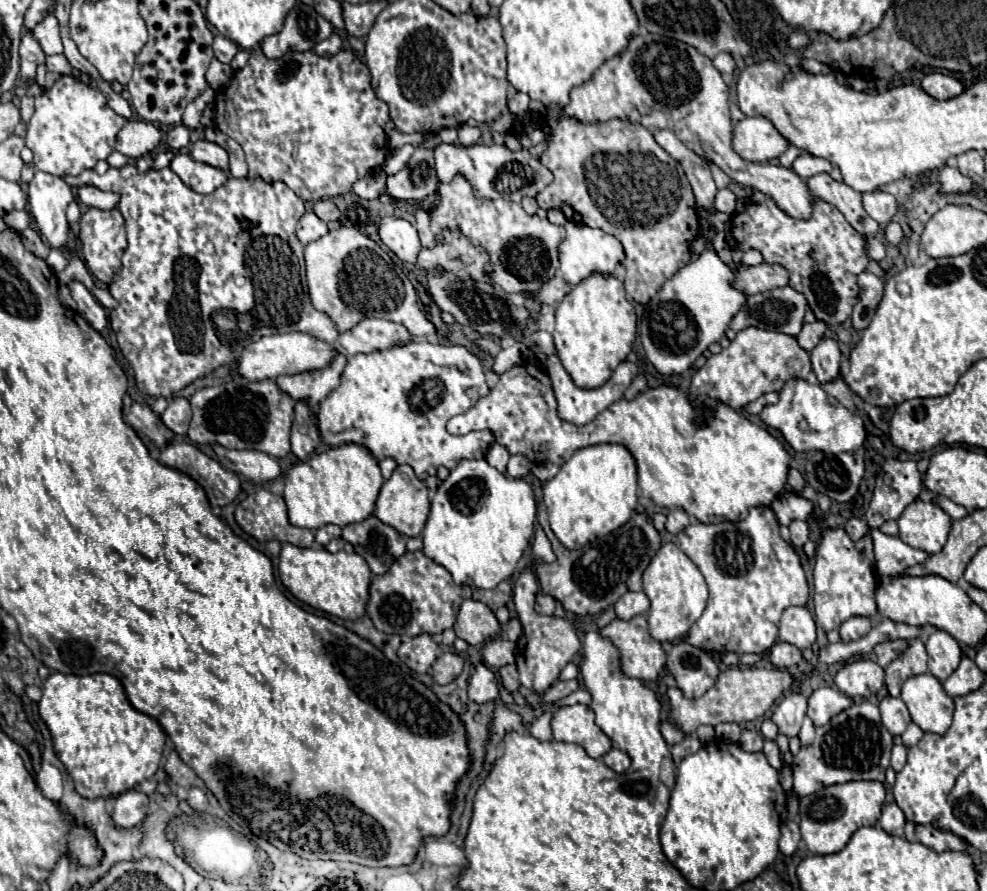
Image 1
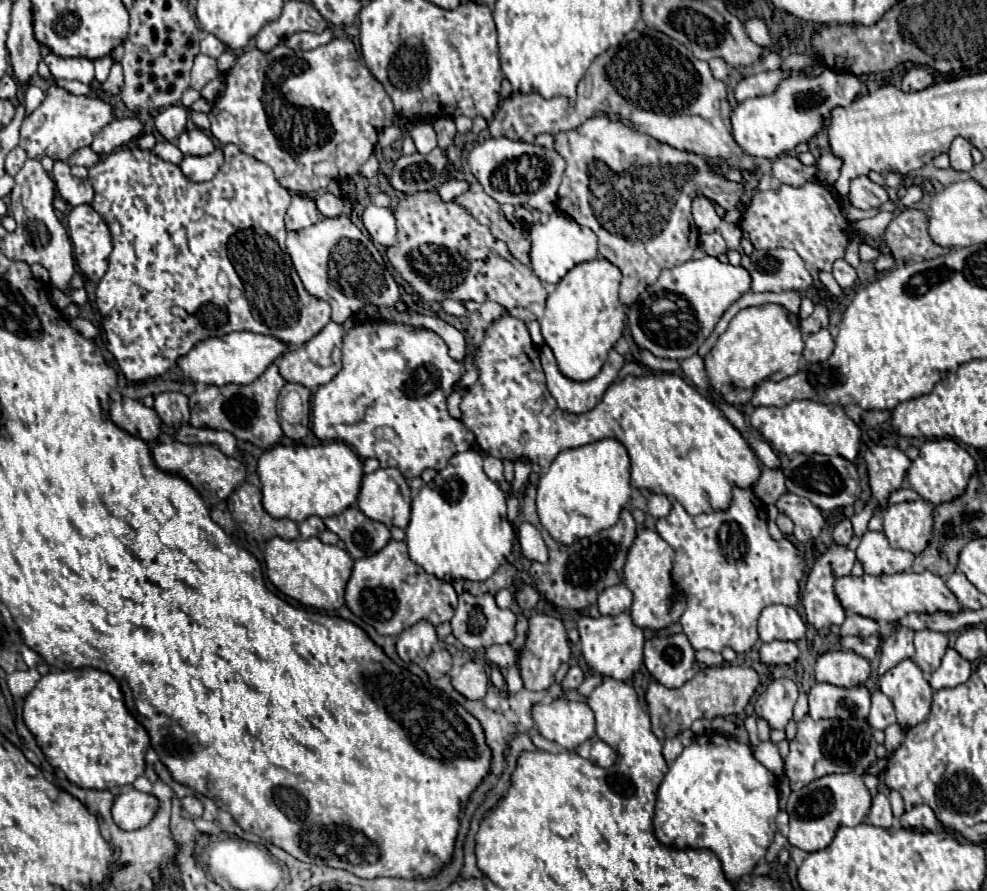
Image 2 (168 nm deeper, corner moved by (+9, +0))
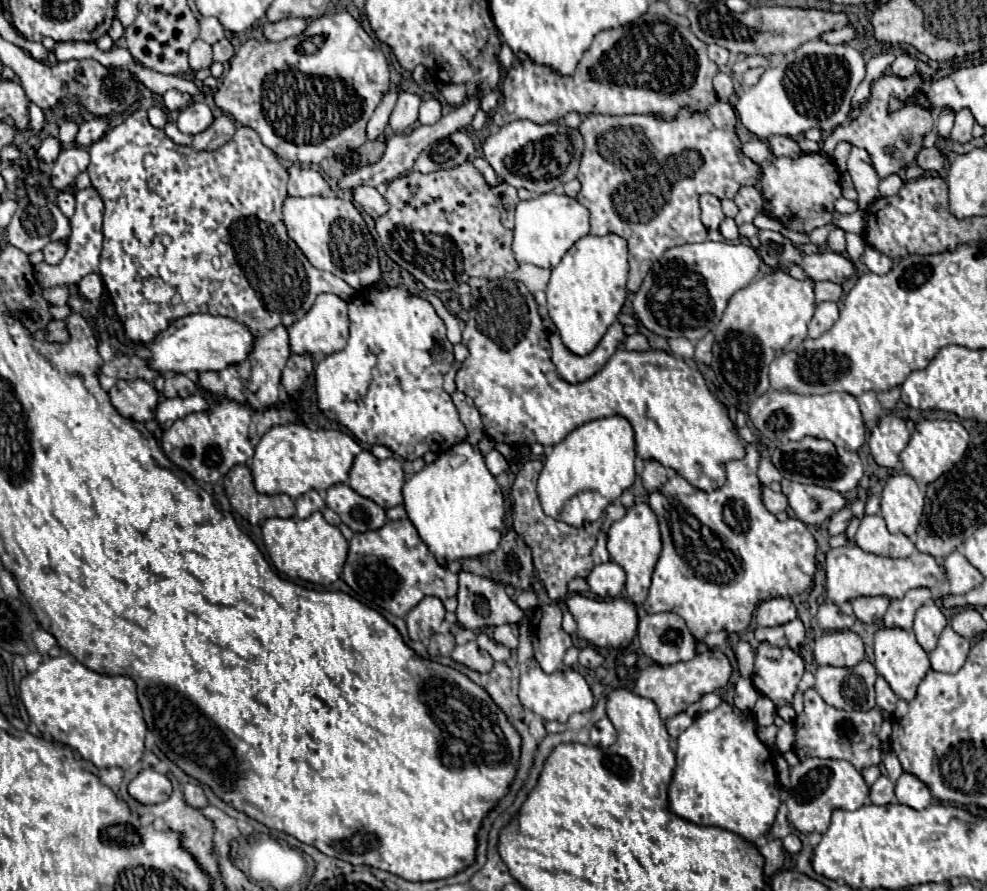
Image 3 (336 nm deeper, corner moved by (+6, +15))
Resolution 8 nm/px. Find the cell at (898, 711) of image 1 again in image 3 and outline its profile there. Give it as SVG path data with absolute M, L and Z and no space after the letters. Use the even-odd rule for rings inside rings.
M878 676L876 678L876 704L888 714L892 714L896 708L896 702L898 702L898 696L892 692L888 682L882 676Z

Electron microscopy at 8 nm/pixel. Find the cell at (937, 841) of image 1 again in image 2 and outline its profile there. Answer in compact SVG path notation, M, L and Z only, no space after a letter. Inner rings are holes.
M917 805L911 811L905 811L905 815L901 817L901 825L905 829L925 829L925 831L935 831L935 833L939 833L941 829L933 809L927 805Z

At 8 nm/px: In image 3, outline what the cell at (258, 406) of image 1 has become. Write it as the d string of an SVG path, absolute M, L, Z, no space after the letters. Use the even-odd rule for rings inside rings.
M276 326L270 332L256 334L252 350L242 364L230 364L218 372L204 372L200 374L200 386L210 394L222 394L230 400L240 404L248 404L252 408L266 408L274 406L280 400L280 374L290 358L290 344L288 344L288 330L286 326Z

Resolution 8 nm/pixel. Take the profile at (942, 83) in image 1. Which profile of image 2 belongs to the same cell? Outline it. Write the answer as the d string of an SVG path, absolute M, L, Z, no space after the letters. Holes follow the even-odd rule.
M915 67L903 77L901 89L903 91L921 91L921 89L927 89L931 85L933 85L933 75L923 67Z

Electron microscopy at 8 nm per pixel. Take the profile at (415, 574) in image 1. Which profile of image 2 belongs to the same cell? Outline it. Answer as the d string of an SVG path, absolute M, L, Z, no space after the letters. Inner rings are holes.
M389 541L387 547L373 557L355 561L345 591L345 603L359 619L375 627L379 635L399 635L419 621L429 621L431 625L451 621L457 607L457 593L451 583L427 575L423 567L411 563L405 543Z

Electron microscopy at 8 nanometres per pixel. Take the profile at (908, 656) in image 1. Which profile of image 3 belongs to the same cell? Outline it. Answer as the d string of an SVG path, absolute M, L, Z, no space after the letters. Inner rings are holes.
M914 588L906 592L904 598L892 600L888 606L888 612L884 616L886 626L900 626L900 628L912 628L914 612L932 600L932 590L930 588Z

